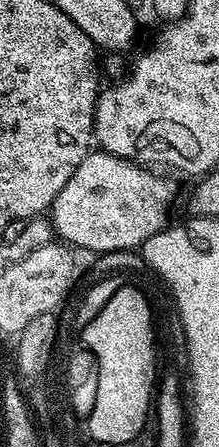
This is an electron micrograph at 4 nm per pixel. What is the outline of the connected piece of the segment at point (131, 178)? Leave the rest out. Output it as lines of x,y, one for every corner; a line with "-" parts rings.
92,150
86,155
84,162
76,166
72,178
64,182
64,190
56,194
49,206
48,219
53,235
75,249
87,248
91,254
141,249
142,243
152,238
152,234
167,227
169,220
166,219
170,216
170,207
174,204
178,188
166,176
169,175
151,170
135,161
113,156
110,152

